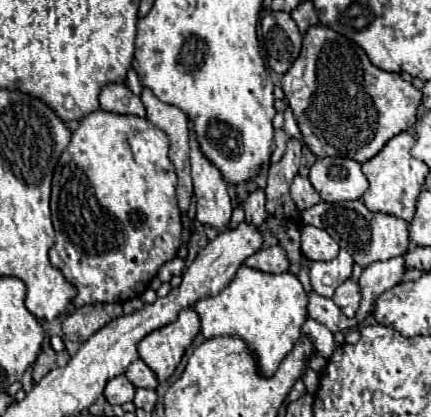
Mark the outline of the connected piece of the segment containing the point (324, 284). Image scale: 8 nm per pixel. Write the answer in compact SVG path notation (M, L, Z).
M341 250L329 262L311 264L311 286L319 296L331 298L335 288L351 276L351 270L353 270L353 258L347 250Z

